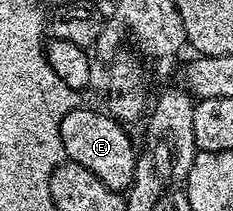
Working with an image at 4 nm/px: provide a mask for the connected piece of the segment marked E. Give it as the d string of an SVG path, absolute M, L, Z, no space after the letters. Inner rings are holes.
M79 108L65 114L58 137L61 149L69 161L78 162L88 168L88 172L100 176L100 180L104 180L108 188L125 192L134 182L139 155L139 151L134 150L134 142L126 130L129 129L109 113L101 114L98 110Z

